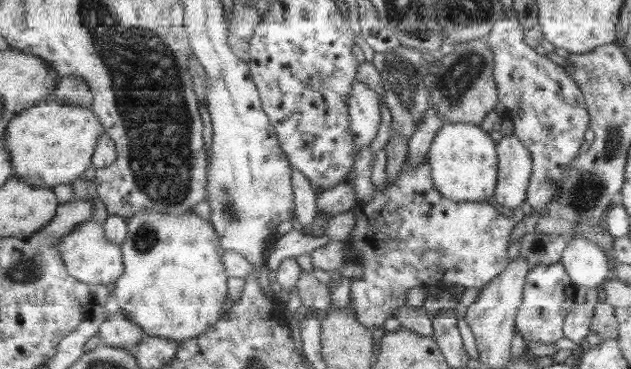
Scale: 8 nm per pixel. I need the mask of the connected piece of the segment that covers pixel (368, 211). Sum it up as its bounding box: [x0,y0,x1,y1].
[346,159,517,330]

